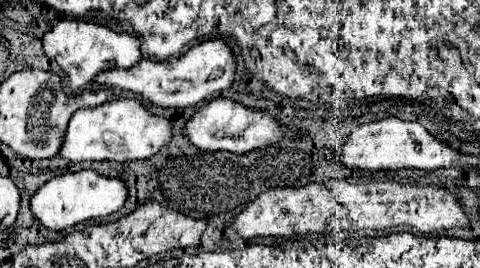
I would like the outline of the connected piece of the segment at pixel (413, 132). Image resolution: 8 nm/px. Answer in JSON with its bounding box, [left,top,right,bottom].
[339,118,461,170]

